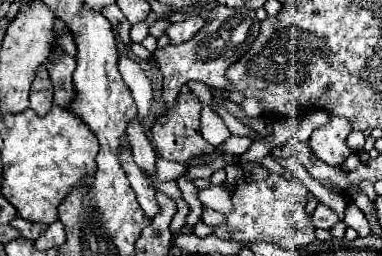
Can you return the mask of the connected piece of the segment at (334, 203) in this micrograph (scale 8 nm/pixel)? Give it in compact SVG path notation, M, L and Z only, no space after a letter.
M289 157L289 159L279 159L279 163L285 167L285 169L289 169L305 187L307 187L307 191L311 191L315 197L319 197L319 203L323 203L323 205L327 205L331 211L335 211L337 213L337 217L339 217L339 221L343 221L343 215L345 215L345 207L347 207L347 201L343 199L343 197L339 197L339 193L331 193L331 191L327 191L323 185L319 185L319 181L315 181L297 161L295 161L295 157Z

